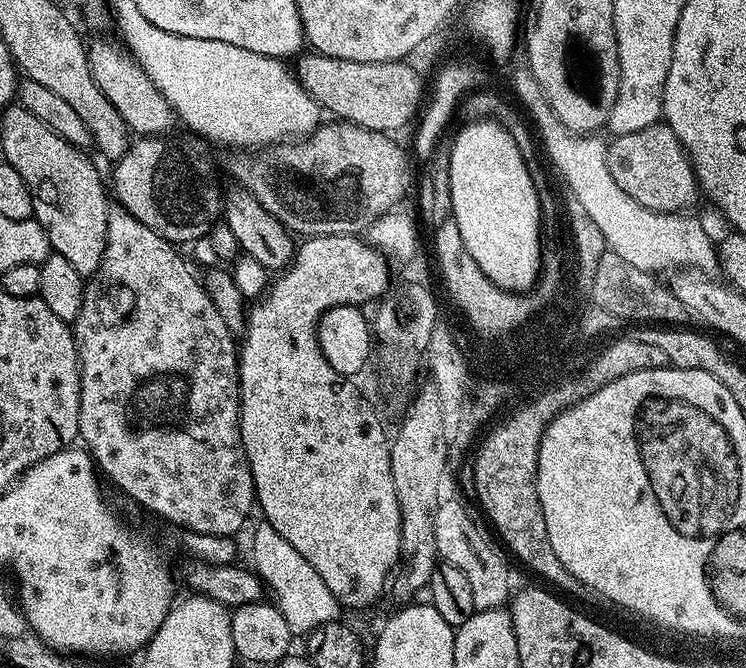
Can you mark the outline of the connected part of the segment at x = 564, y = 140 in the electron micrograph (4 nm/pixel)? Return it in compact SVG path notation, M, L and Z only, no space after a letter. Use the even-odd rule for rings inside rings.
M520 59L515 62L512 68L512 88L515 96L520 100L519 105L528 110L529 119L535 128L540 132L539 141L543 142L547 156L550 158L553 166L558 170L561 178L568 186L568 192L578 200L591 219L599 227L600 232L606 242L607 249L618 254L624 262L644 271L650 271L654 274L660 273L660 270L682 270L689 268L695 271L701 271L705 274L715 271L719 267L719 253L715 241L711 240L703 224L696 218L690 216L691 213L672 213L652 211L641 203L635 202L616 182L610 177L610 170L606 166L606 154L608 153L607 141L602 140L598 134L577 134L572 133L564 126L561 120L553 112L553 108L546 102L545 95L542 94L542 88L538 84L537 78L527 61Z

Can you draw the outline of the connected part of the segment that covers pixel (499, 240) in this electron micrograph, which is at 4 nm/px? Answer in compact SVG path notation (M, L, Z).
M495 119L476 120L473 124L468 124L456 136L456 141L452 144L452 153L448 156L448 196L452 199L451 219L455 220L458 230L461 231L462 240L466 244L466 249L470 252L470 258L474 258L476 265L488 275L499 288L506 292L527 293L536 283L537 276L541 269L541 223L540 204L538 194L531 181L530 174L523 162L522 154L519 153L518 146L515 145L514 138L504 128L503 124Z

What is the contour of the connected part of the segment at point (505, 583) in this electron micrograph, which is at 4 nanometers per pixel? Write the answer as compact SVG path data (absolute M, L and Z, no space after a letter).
M441 499L438 510L434 514L434 542L437 557L443 563L462 570L466 582L470 582L470 594L474 598L477 612L504 608L509 603L513 588L511 582L508 581L505 553L499 547L496 549L484 537L483 530L476 525L475 518L468 513L468 508L462 501Z

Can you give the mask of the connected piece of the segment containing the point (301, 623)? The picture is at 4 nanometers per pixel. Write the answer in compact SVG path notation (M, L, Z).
M260 522L260 525L252 532L250 567L263 580L271 599L286 618L286 626L290 626L293 637L304 638L316 627L320 627L324 623L334 623L341 619L342 605L336 601L334 594L330 594L326 582L322 582L322 574L318 574L318 570L314 570L314 566L310 566L310 562L306 562L306 558L302 558L302 554L298 554L298 550L294 550L294 546L290 546L290 542L286 542L286 538L282 538L282 534L278 534L278 530L274 530L274 526L270 526L266 522Z

